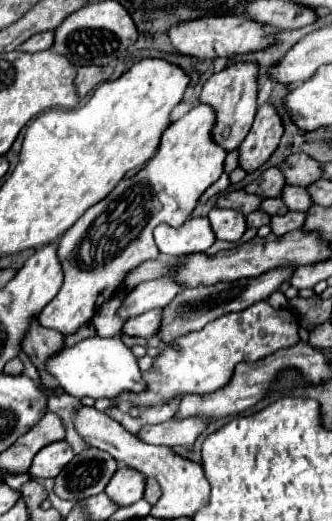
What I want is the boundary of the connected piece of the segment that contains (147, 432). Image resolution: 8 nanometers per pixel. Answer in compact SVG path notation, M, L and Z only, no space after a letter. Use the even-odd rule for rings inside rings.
M171 419L159 425L145 425L137 431L137 437L145 443L151 445L169 445L169 447L177 447L177 445L193 445L193 441L197 439L197 435L207 427L209 423L203 419Z

